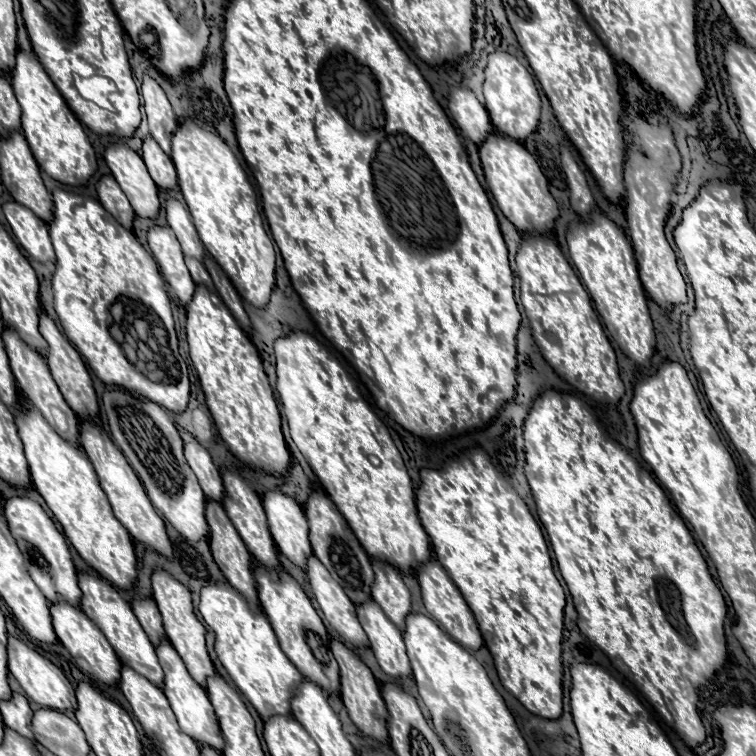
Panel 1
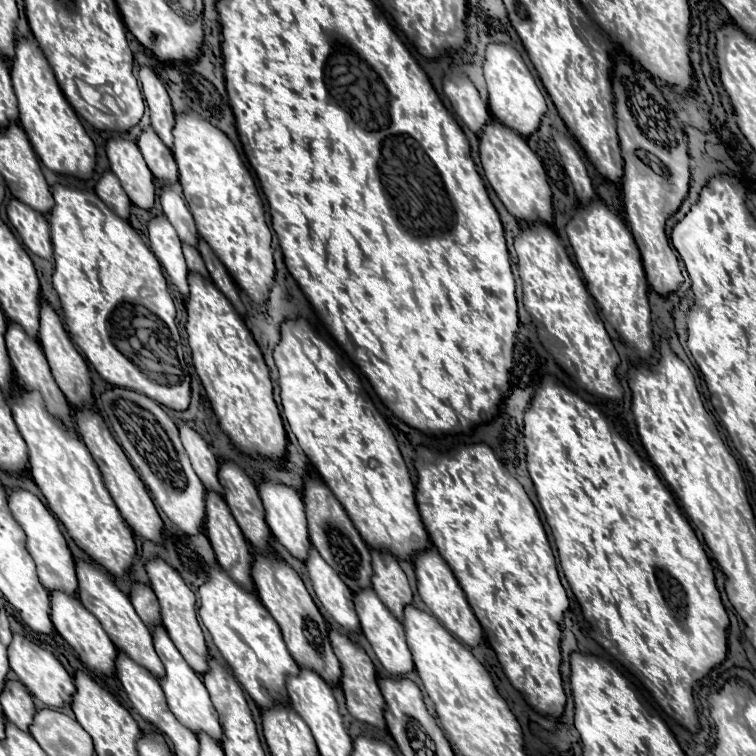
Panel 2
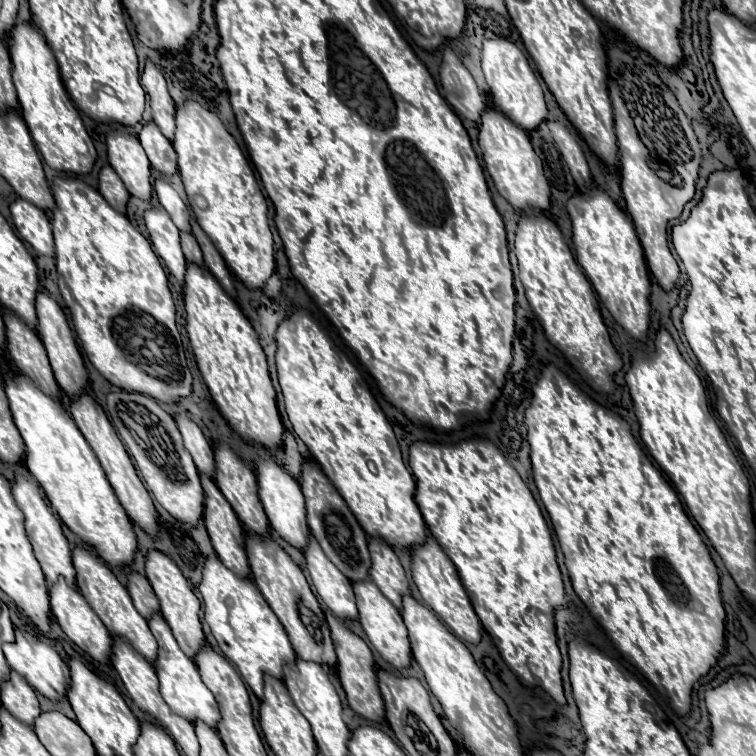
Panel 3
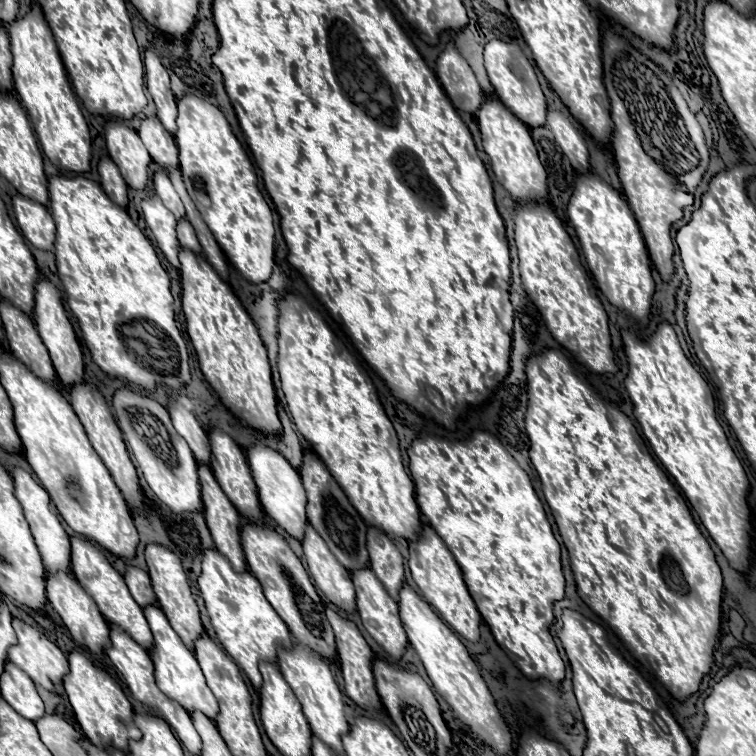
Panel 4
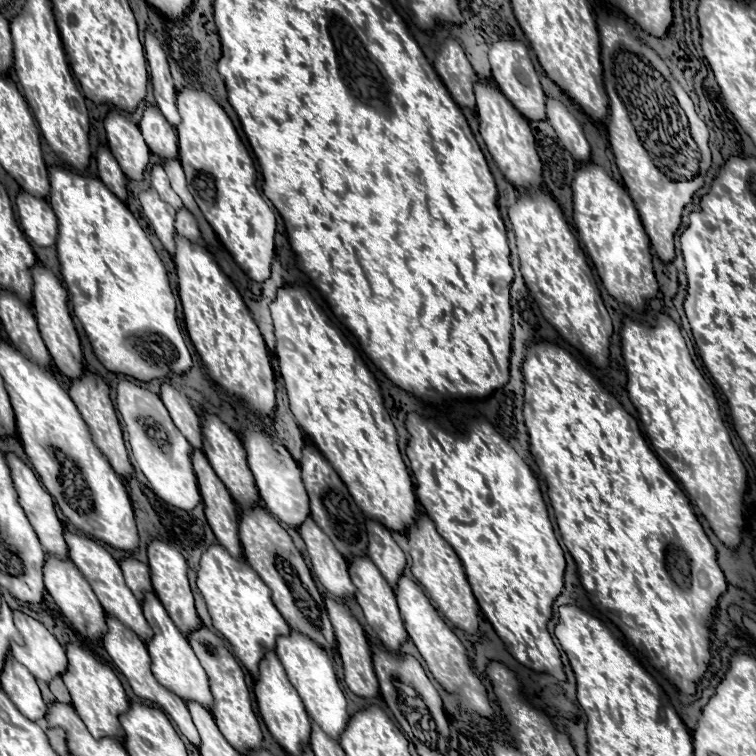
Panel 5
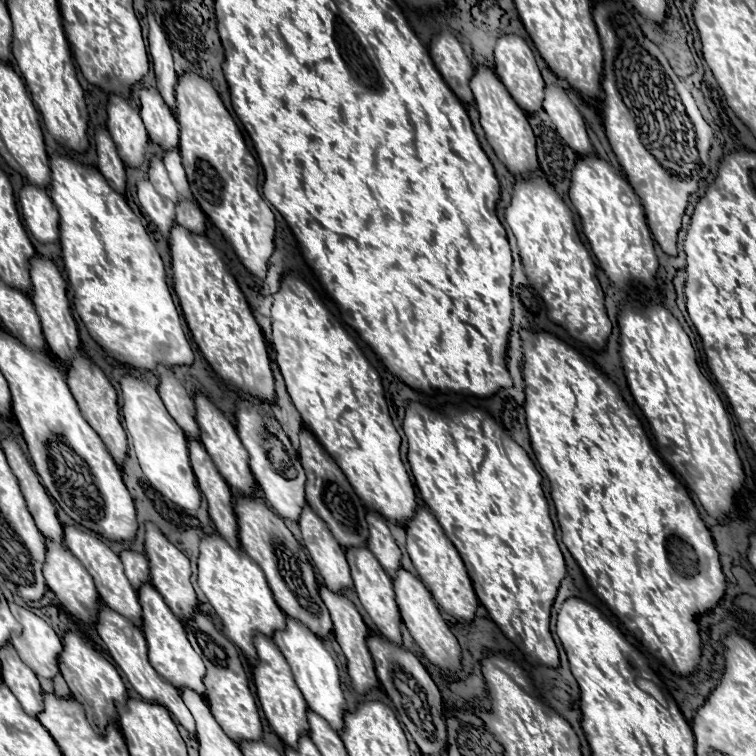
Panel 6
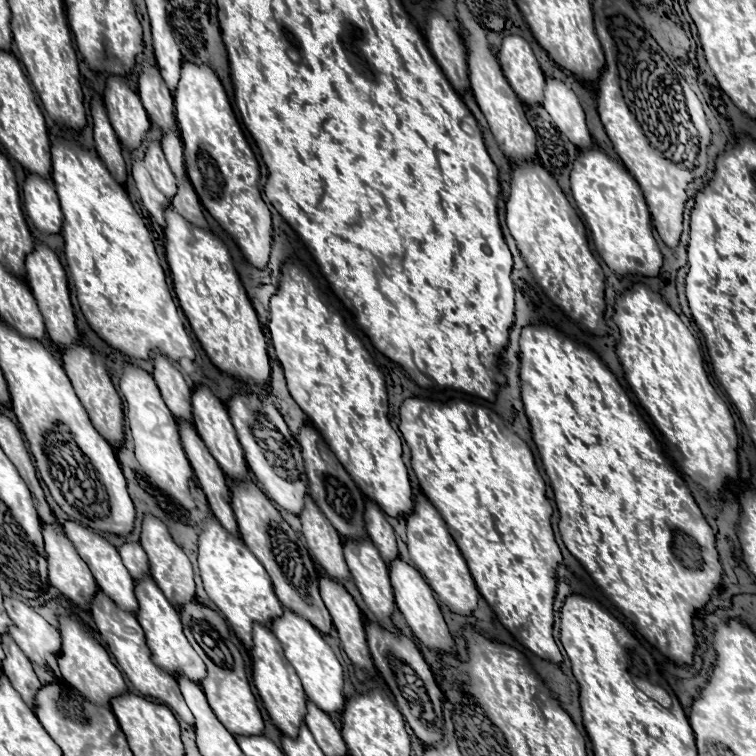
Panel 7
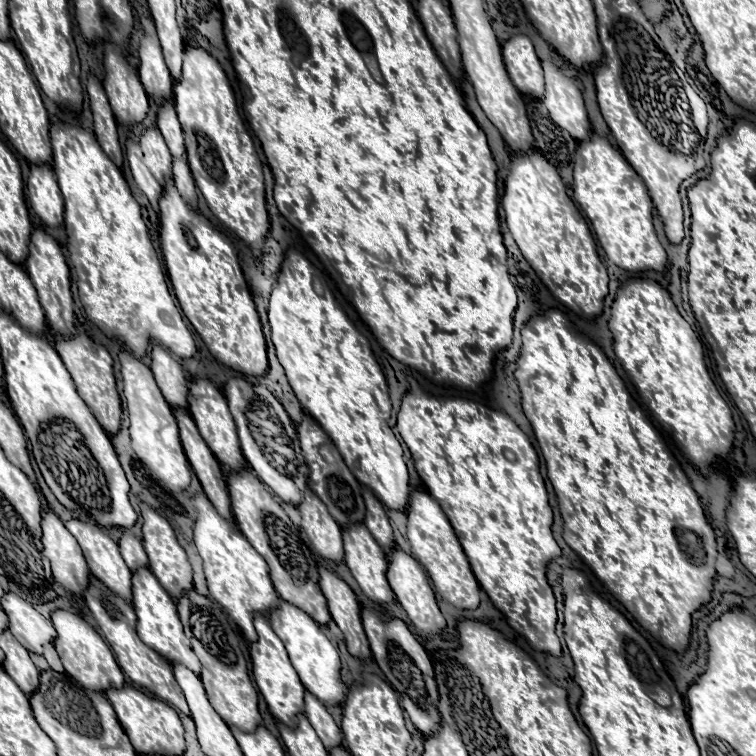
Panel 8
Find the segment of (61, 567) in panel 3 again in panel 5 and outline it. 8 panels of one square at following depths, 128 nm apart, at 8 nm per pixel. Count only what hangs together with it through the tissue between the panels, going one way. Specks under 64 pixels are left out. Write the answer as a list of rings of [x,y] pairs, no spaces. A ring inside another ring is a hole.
[[[6,452],[6,460],[12,470],[20,506],[28,514],[28,520],[32,522],[44,550],[48,554],[60,554],[66,558],[68,546],[64,542],[64,526],[56,516],[52,496],[42,488],[36,474],[14,452]]]

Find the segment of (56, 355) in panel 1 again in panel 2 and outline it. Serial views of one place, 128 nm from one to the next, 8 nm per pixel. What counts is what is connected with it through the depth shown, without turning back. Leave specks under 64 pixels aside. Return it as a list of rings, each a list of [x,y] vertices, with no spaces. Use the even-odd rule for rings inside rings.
[[[42,300],[40,302],[40,334],[38,334],[38,340],[42,344],[42,350],[50,362],[50,368],[52,368],[52,374],[60,386],[60,390],[64,392],[64,396],[68,398],[70,404],[74,406],[84,406],[92,400],[92,382],[90,382],[90,370],[88,370],[88,364],[86,360],[78,354],[78,350],[74,348],[72,340],[68,338],[68,332],[64,330],[64,324],[60,320],[60,316],[54,312],[54,308]]]

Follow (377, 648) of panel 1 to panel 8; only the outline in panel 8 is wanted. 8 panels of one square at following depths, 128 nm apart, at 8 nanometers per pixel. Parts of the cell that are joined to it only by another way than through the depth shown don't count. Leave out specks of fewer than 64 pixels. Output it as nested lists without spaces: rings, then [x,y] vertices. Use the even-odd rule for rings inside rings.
[[[348,524],[342,528],[346,566],[352,576],[358,580],[362,592],[378,604],[388,604],[394,600],[394,594],[386,580],[386,554],[372,538],[368,528],[358,524]]]

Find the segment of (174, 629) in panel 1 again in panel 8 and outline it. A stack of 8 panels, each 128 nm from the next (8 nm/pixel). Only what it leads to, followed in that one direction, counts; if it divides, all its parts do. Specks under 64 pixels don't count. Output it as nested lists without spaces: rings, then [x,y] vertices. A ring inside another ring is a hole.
[[[144,502],[140,504],[140,512],[142,512],[142,518],[144,518],[142,544],[144,544],[144,550],[148,552],[148,558],[150,558],[150,570],[154,572],[154,576],[160,580],[160,584],[168,590],[168,594],[172,598],[180,598],[186,590],[192,588],[192,568],[188,564],[186,552],[178,544],[176,534],[174,534],[172,526],[168,524],[168,520],[164,516],[160,516],[154,508],[150,508]]]

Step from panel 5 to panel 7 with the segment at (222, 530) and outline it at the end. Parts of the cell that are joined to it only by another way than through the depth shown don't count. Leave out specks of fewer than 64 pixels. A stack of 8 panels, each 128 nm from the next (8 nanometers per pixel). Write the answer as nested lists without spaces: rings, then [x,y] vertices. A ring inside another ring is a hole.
[[[182,418],[178,420],[178,426],[180,426],[184,452],[188,454],[188,460],[196,472],[200,488],[206,492],[206,498],[214,516],[230,534],[238,534],[238,524],[230,508],[230,490],[226,486],[224,472],[220,470],[218,462],[212,458],[212,454],[204,446],[202,438],[196,434],[194,426]]]

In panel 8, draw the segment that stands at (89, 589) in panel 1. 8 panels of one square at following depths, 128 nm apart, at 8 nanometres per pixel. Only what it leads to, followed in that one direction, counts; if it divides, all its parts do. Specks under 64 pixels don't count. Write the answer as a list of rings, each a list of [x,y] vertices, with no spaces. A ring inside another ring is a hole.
[[[68,520],[66,528],[80,542],[92,574],[100,582],[104,582],[112,592],[120,594],[124,600],[130,600],[132,598],[132,590],[130,590],[132,572],[124,564],[118,552],[118,544],[108,534],[104,534],[98,526],[82,522],[82,520]]]

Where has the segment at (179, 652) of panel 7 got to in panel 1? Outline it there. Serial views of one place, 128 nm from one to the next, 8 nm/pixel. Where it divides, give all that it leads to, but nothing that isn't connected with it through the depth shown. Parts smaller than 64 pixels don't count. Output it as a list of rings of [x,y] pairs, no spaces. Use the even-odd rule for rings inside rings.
[[[164,638],[158,646],[156,646],[156,654],[160,658],[160,664],[164,668],[164,694],[178,718],[178,724],[180,724],[180,730],[184,730],[184,734],[192,736],[198,744],[204,744],[208,742],[212,748],[216,750],[222,750],[224,748],[224,740],[222,740],[222,732],[220,732],[220,726],[218,726],[218,720],[216,720],[216,714],[214,714],[214,708],[208,700],[208,694],[206,690],[194,682],[194,678],[188,674],[182,658],[176,654],[176,650],[172,648],[172,644]]]

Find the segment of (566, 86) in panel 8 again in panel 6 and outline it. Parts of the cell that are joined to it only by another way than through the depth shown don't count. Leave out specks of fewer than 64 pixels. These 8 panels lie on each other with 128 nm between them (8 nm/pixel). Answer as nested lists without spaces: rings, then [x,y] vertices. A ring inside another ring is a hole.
[[[548,86],[546,98],[544,98],[544,110],[550,116],[550,120],[556,126],[556,132],[560,138],[572,146],[578,154],[592,154],[594,148],[590,144],[586,124],[578,108],[568,98],[566,90],[560,86]]]

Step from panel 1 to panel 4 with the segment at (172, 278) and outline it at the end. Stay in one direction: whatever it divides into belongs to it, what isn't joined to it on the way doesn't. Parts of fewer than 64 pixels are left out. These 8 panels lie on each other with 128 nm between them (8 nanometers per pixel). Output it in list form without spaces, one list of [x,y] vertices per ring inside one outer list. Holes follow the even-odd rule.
[[[150,196],[146,200],[142,200],[142,210],[144,210],[144,218],[146,218],[146,224],[148,228],[152,230],[156,242],[158,242],[158,248],[162,250],[162,254],[166,256],[166,260],[178,268],[180,262],[178,262],[178,240],[176,240],[176,218],[174,214],[164,208],[164,204],[160,202],[160,198],[156,196]]]

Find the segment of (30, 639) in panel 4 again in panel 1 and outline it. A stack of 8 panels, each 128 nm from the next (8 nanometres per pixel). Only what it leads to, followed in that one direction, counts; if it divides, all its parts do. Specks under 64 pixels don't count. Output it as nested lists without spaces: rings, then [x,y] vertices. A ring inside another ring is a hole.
[[[14,636],[8,638],[8,670],[14,674],[14,678],[24,688],[24,692],[30,700],[34,700],[42,706],[48,706],[48,708],[56,708],[56,710],[76,708],[74,688],[72,688],[70,680],[64,676],[64,672],[58,666],[54,666],[48,658],[40,656],[36,650],[28,648],[22,640],[18,640]]]

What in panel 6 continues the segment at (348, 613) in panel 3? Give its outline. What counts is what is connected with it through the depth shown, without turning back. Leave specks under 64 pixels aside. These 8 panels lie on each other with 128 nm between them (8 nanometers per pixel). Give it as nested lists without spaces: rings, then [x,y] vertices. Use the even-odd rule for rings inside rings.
[[[304,506],[298,522],[302,528],[304,546],[308,548],[310,558],[314,566],[318,568],[320,576],[324,578],[324,584],[332,592],[350,588],[352,578],[350,578],[348,562],[344,558],[344,550],[338,544],[338,540],[332,536],[332,532],[328,530],[326,522],[318,514],[314,514],[310,506]]]

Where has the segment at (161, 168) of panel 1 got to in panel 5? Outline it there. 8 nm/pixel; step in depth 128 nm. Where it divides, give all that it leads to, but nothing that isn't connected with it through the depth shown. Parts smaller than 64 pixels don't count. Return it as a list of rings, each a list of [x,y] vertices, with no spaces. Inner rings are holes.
[[[148,106],[144,110],[144,116],[138,126],[144,134],[144,140],[148,142],[148,148],[154,154],[158,154],[162,158],[170,158],[170,160],[178,156],[176,128],[168,124],[164,114],[160,114],[158,106]]]

